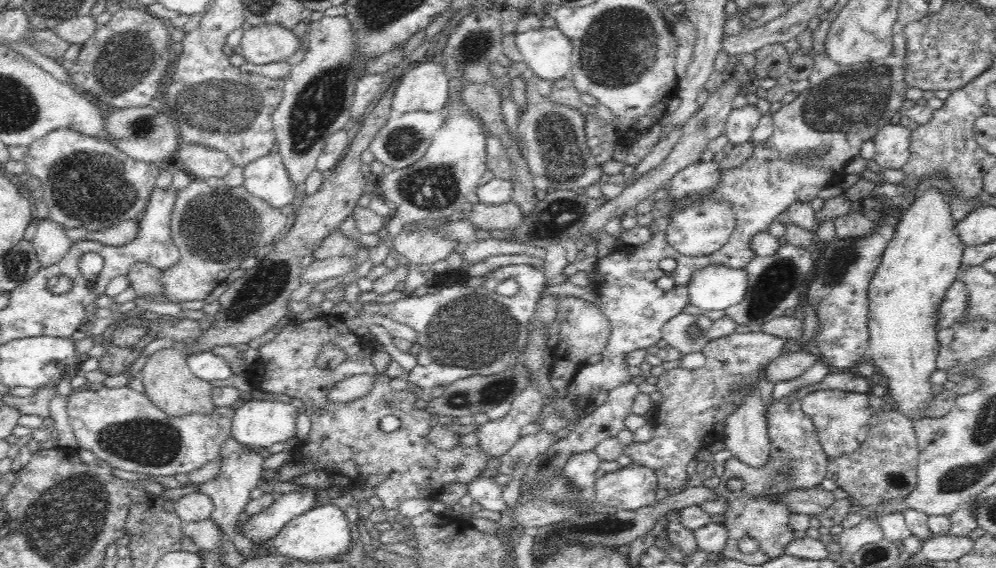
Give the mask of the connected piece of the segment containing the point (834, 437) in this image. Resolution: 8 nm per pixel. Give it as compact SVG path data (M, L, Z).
M816 390L802 399L801 407L804 414L812 420L818 442L829 459L852 454L865 441L871 418L867 394L843 390Z

